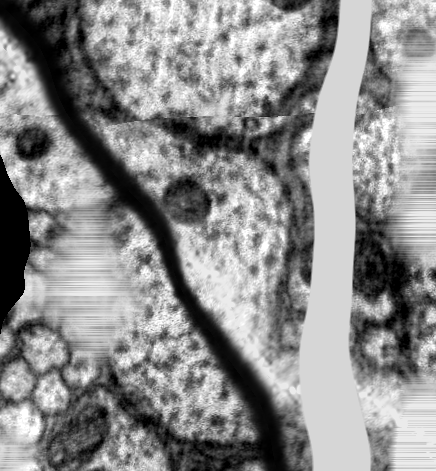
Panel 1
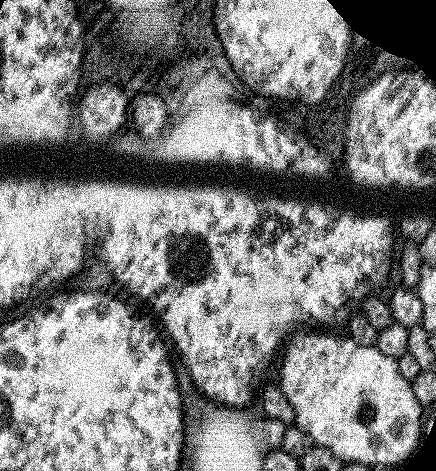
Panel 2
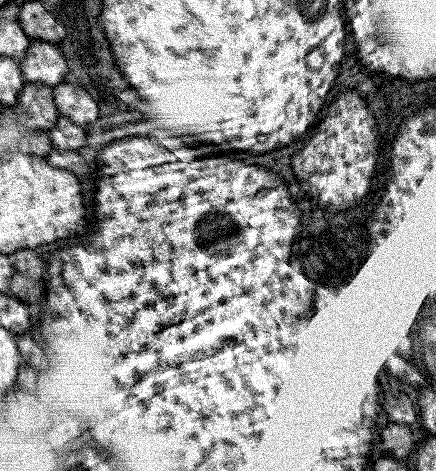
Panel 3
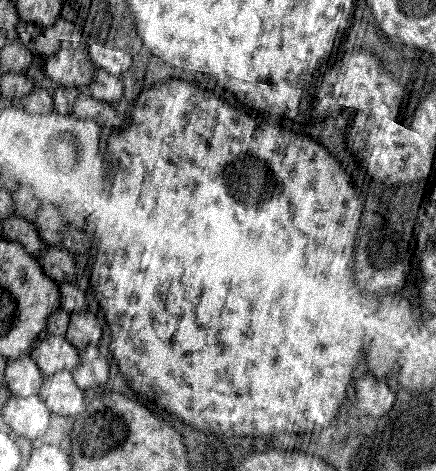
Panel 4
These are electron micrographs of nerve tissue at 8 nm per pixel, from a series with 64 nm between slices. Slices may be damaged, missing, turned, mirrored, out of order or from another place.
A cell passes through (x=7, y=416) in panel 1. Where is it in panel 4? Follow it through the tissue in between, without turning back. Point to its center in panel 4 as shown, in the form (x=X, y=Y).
(x=29, y=417)

